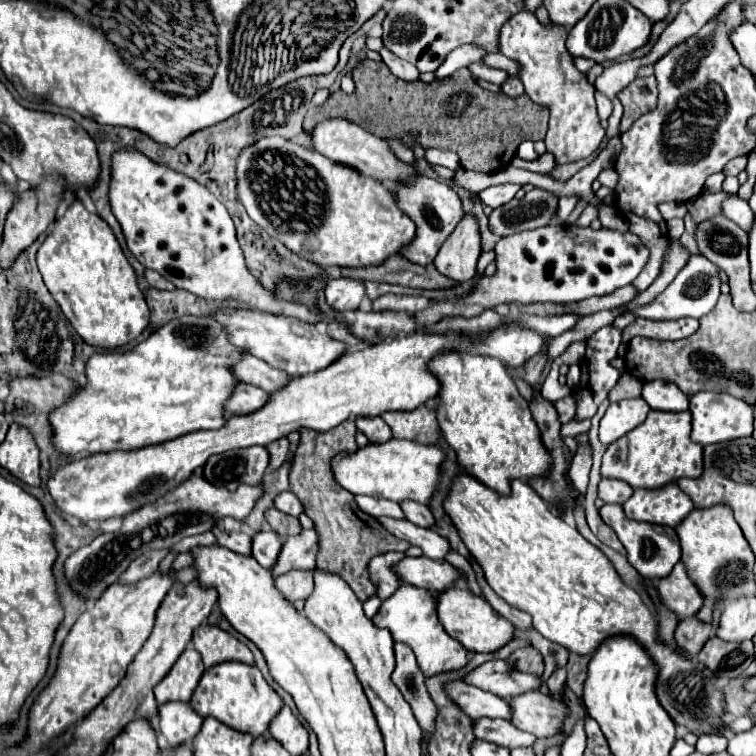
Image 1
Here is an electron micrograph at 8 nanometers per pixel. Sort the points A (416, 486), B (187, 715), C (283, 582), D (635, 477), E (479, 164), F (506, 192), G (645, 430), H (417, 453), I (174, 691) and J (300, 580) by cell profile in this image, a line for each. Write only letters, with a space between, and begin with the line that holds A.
A H
B
C J
D G
E
F
I

